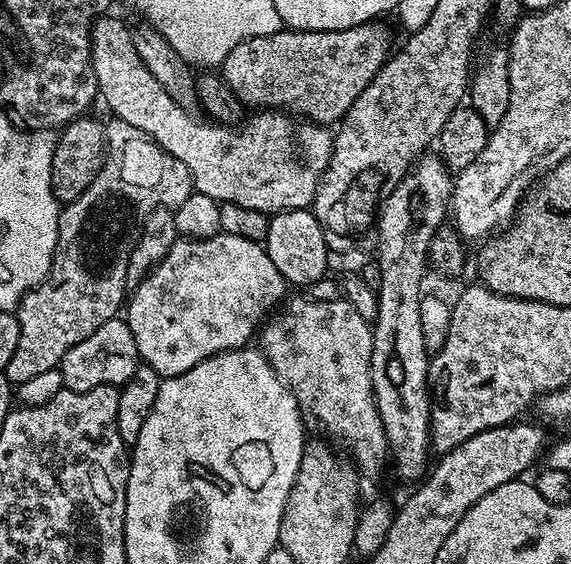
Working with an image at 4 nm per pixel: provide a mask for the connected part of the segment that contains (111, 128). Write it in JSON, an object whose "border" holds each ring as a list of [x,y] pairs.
{"border":[[[112,118],[107,121],[104,130],[106,151],[104,163],[100,166],[100,196],[112,196],[112,192],[124,192],[124,196],[132,196],[136,204],[144,200],[144,208],[148,204],[153,208],[179,208],[186,198],[194,191],[192,187],[192,175],[182,162],[166,151],[161,144],[154,142],[150,134],[138,130],[138,126],[130,126],[130,122]]]}

